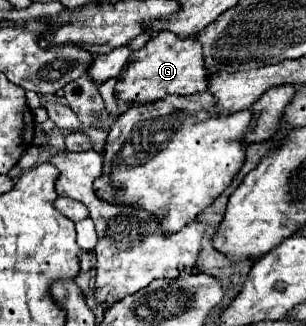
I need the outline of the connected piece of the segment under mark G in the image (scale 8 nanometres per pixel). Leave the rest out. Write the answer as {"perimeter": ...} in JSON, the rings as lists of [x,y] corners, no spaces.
{"perimeter":[[[166,31],[154,35],[142,49],[136,51],[136,57],[128,61],[128,69],[120,73],[114,95],[130,105],[136,103],[148,105],[168,95],[194,95],[206,89],[208,89],[208,71],[204,67],[202,47],[196,41],[196,37],[180,39],[174,33]]]}

